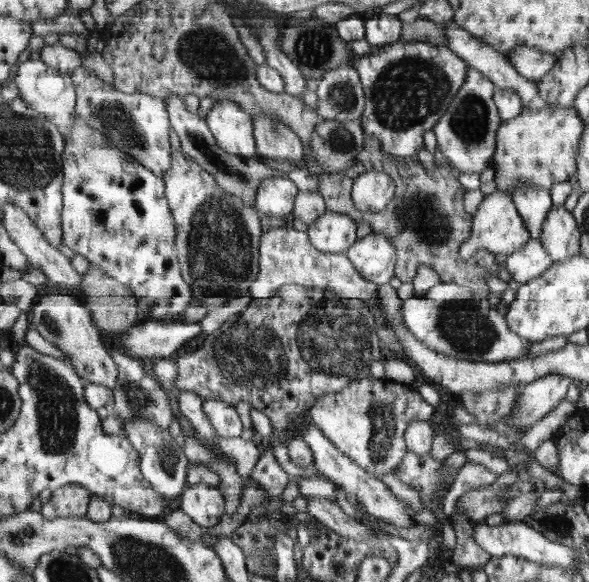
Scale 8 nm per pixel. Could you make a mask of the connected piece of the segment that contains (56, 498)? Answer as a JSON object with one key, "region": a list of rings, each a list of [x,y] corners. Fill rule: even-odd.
{"region":[[[67,485],[52,493],[51,499],[42,506],[44,518],[53,519],[59,516],[88,516],[89,505],[93,494],[81,485]]]}

